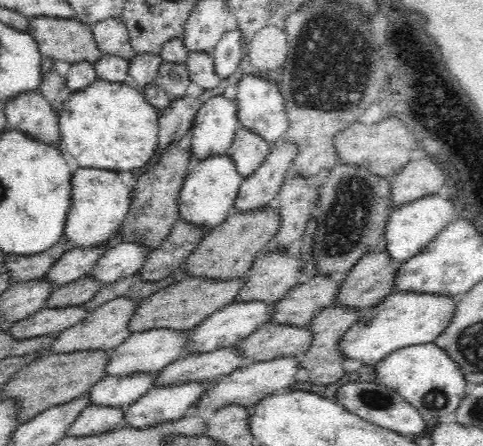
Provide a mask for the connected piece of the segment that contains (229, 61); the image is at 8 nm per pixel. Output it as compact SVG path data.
M239 28L229 29L211 51L219 78L226 79L237 70L242 60L242 51L246 51L246 44L242 40L241 31Z

